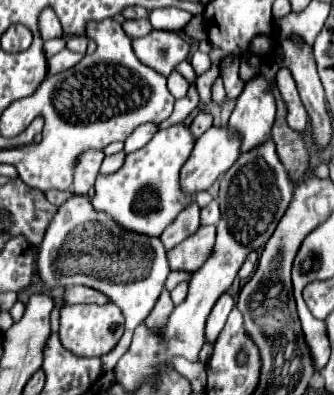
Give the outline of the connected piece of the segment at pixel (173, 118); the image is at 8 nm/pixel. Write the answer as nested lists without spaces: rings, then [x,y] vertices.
[[[192,84],[190,90],[188,90],[188,94],[186,94],[184,98],[176,100],[176,104],[174,104],[174,112],[170,114],[168,120],[164,120],[164,122],[160,124],[160,128],[168,128],[168,126],[172,126],[172,124],[182,122],[184,118],[188,118],[188,114],[190,114],[198,104],[200,104],[200,96],[198,96],[198,92],[196,92],[196,86]]]

